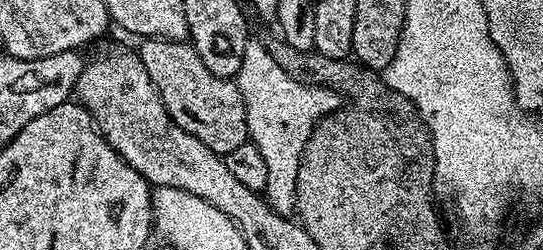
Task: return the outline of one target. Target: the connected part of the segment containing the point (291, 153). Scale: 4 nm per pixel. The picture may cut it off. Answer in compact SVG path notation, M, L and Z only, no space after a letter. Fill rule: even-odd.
M254 42L246 44L236 82L247 109L249 142L260 149L264 165L268 165L265 198L274 210L289 216L295 210L296 177L304 145L309 141L318 120L339 110L340 95L329 87L301 83L288 77L288 73L284 73L284 69L280 69L280 65L272 61L265 42Z

